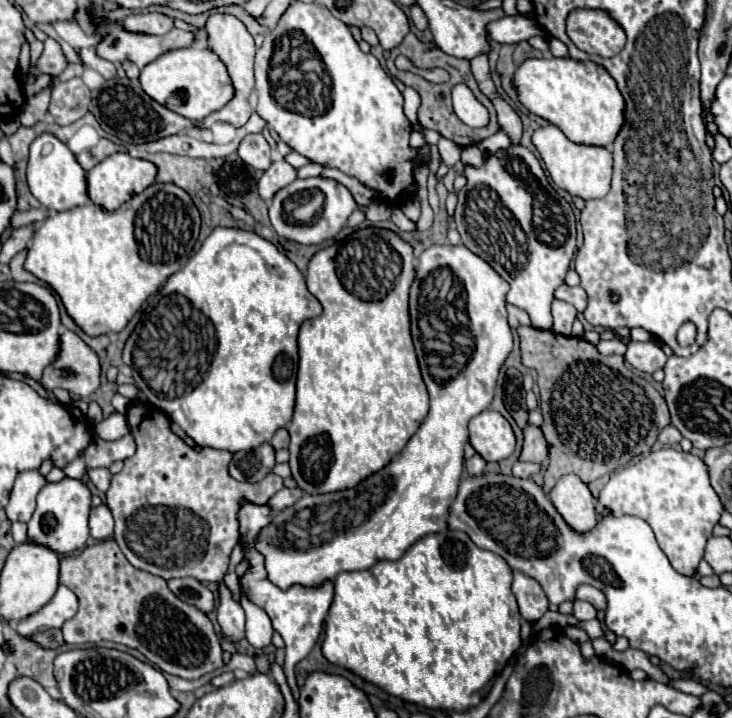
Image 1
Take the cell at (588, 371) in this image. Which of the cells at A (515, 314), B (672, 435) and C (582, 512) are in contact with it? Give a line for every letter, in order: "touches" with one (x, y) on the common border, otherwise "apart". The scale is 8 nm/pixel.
A: touches (522, 325)
B: touches (661, 430)
C: touches (567, 474)

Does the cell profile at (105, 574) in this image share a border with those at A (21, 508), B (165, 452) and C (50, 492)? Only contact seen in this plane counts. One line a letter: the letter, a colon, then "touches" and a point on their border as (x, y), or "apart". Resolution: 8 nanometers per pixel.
A: apart
B: touches (134, 566)
C: touches (75, 551)

